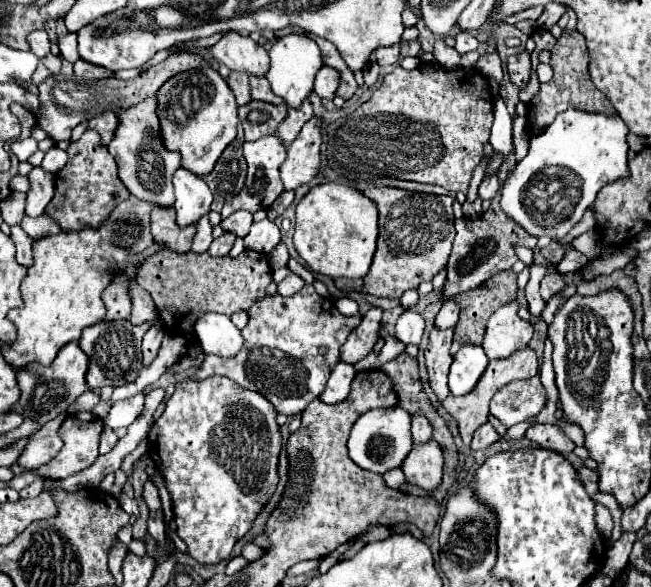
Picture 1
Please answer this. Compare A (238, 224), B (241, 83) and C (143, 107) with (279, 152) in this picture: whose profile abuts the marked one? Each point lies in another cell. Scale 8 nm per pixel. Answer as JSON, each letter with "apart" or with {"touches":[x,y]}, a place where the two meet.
{"A":{"touches":[238,210]},"B":"apart","C":"apart"}

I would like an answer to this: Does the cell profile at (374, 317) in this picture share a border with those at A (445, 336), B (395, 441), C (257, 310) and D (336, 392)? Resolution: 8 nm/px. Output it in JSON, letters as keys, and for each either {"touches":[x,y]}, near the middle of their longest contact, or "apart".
{"A":"apart","B":"apart","C":{"touches":[347,337]},"D":{"touches":[346,362]}}

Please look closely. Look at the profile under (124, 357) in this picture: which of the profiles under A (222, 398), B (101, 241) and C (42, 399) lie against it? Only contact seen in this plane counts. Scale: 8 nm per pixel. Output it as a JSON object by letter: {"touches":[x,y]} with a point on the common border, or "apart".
{"A":"apart","B":{"touches":[89,326]},"C":{"touches":[87,365]}}

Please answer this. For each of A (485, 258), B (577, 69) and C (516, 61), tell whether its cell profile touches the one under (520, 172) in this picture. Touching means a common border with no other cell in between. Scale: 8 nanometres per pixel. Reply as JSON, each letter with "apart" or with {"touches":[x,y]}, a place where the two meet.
{"A":{"touches":[513,219]},"B":{"touches":[576,109]},"C":"apart"}

